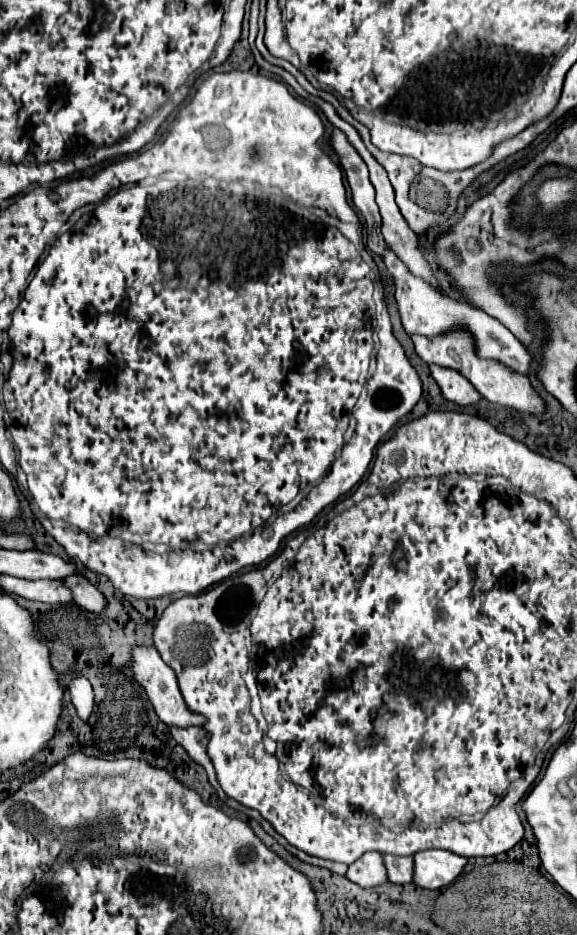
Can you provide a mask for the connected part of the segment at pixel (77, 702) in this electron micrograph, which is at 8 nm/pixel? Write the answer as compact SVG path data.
M82 676L74 678L70 684L70 696L72 696L72 704L74 704L80 720L86 722L94 708L94 692L92 692L90 682Z

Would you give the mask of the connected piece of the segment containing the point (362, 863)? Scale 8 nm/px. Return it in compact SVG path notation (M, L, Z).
M380 852L364 854L360 860L350 864L346 878L352 880L354 884L362 886L362 888L374 888L374 886L388 882L388 874L384 868L382 854Z

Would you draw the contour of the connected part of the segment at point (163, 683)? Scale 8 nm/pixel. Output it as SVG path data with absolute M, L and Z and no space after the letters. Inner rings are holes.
M138 648L132 654L132 670L134 670L134 676L140 682L140 686L146 690L148 700L152 702L158 718L164 720L168 726L186 728L186 726L202 726L206 722L206 718L202 714L194 714L192 710L188 710L188 706L180 694L180 688L178 688L176 672L160 658L156 648Z

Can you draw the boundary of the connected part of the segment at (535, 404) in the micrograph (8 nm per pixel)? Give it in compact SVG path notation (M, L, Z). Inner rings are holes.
M448 330L446 334L438 334L438 336L412 334L412 342L416 346L416 352L418 352L418 356L424 362L446 366L446 368L454 368L454 370L462 372L486 400L490 400L494 404L500 404L500 406L508 406L508 408L520 410L520 412L544 414L546 412L544 402L536 394L536 390L532 388L530 380L524 374L514 372L512 368L508 368L502 362L480 358L478 352L476 352L476 344L472 340L474 340L474 336L468 330Z

